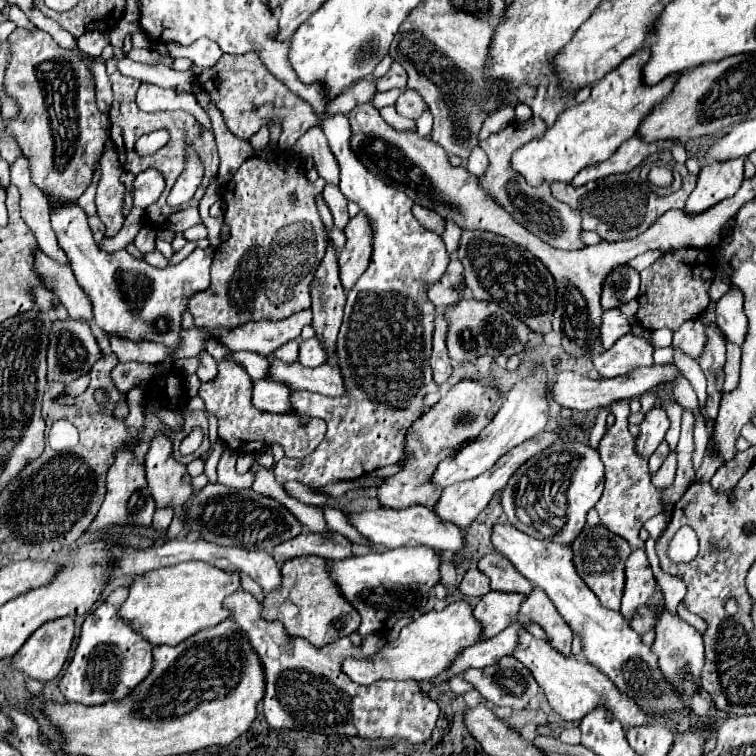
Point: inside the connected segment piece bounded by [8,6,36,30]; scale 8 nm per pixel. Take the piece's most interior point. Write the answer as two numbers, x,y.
16,15

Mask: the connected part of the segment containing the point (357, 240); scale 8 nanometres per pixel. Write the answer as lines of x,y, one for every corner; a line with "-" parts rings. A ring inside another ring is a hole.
358,212
348,222
344,234
346,234
346,246
338,254
338,264
340,264
342,286
350,290
352,284
368,268
372,254
372,226
368,226
368,218
364,218
364,214

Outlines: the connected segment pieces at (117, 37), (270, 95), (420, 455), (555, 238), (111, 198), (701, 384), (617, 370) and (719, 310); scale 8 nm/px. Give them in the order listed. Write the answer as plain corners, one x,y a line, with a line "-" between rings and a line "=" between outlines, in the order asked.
121,19
109,33
110,44
112,46
122,47
126,36
134,32
142,32
139,22
129,23
=
224,54
212,72
196,66
190,70
194,72
194,78
212,94
212,102
224,114
224,122
230,132
242,140
248,140
252,134
256,134
260,126
280,120
284,128
284,148
288,150
310,126
320,124
312,106
292,94
278,78
274,78
256,54
=
462,378
456,382
446,396
440,398
426,414
422,414
406,434
406,456
404,470
388,476
382,484
378,484
378,500
386,508
404,508
404,506
436,506
442,490
432,482
432,474
440,460
448,458
448,454
456,454
464,442
472,442
488,422
492,422
496,410
502,406
502,396
496,386
482,384
480,380
=
532,116
528,122
512,122
508,128
490,134
486,140
480,142
480,148
488,154
490,158
490,166
486,170
486,174
480,178
482,186
490,192
490,196
502,204
518,224
522,224
524,228
528,228
534,236
538,236
540,240
548,242
554,248
560,250
576,250
582,248
584,244
580,242
578,234
580,234
580,216
568,208
564,202
558,202
552,192
548,182
544,182
544,186
528,186
528,182
524,182
524,178
520,178
520,174
516,174
516,170
512,170
510,158
516,152
516,148
524,146
524,142
530,142
532,138
540,138
540,134
544,134
546,126
540,118
=
112,142
104,146
104,154
100,158
100,180
96,188
96,206
98,216
106,224
106,236
114,236
124,224
124,184
120,176
124,170
120,168
118,154
=
674,348
674,363
691,383
697,394
699,406
704,405
707,397
707,380
698,361
683,354
679,349
=
626,334
612,348
596,356
592,362
602,378
614,378
624,376
634,368
652,366
652,352
654,348
646,338
=
728,292
718,300
716,306
716,322
726,334
726,340
744,346
744,338
748,334
748,318
744,314
744,298
740,292

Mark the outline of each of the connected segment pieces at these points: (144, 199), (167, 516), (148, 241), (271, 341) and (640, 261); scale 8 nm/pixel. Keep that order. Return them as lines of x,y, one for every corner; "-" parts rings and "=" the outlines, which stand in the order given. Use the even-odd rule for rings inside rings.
148,168
140,172
132,182
132,202
136,208
148,208
154,204
164,190
164,178
158,170
=
172,508
156,510
156,514
154,514
154,520
152,520
152,530
154,530
154,532
164,532
164,530
170,526
170,522
172,522
172,516
174,516
=
143,226
134,239
137,249
146,254
155,248
156,230
148,226
=
308,308
280,322
248,322
244,326
238,326
236,330
220,330
216,334
220,336
220,342
224,342
224,346
228,346
230,350
250,350
268,358
282,344
298,338
300,330
310,324
312,310
=
646,252
642,256
636,256
632,262
628,262
628,266
634,268
634,270
638,270
638,272
642,272
644,268
650,266
650,260
656,260
660,256
664,256
664,252

